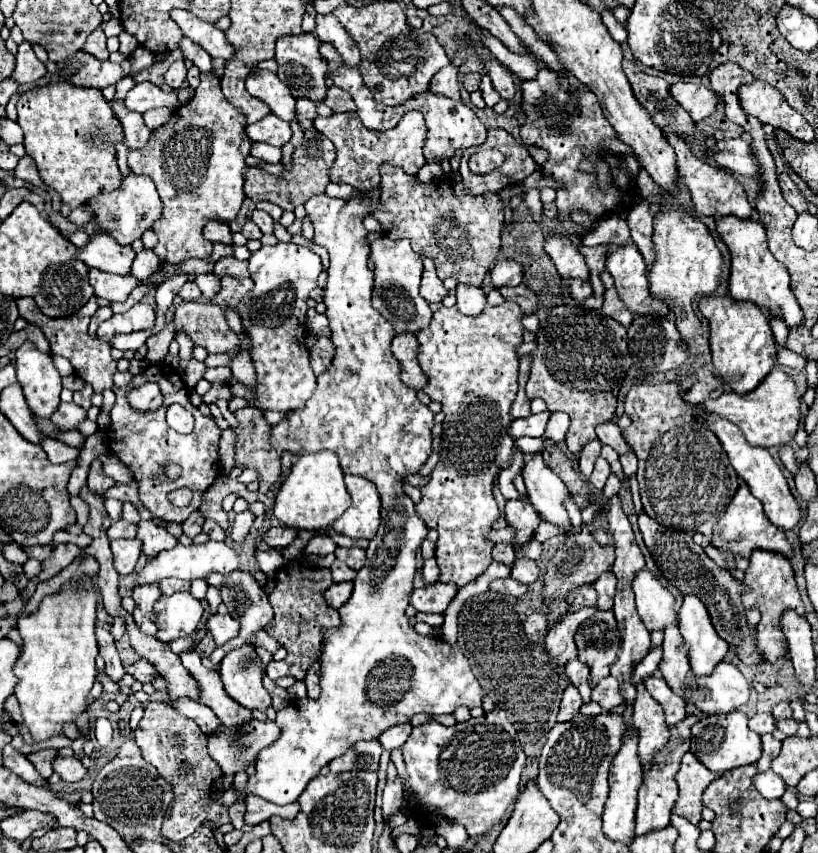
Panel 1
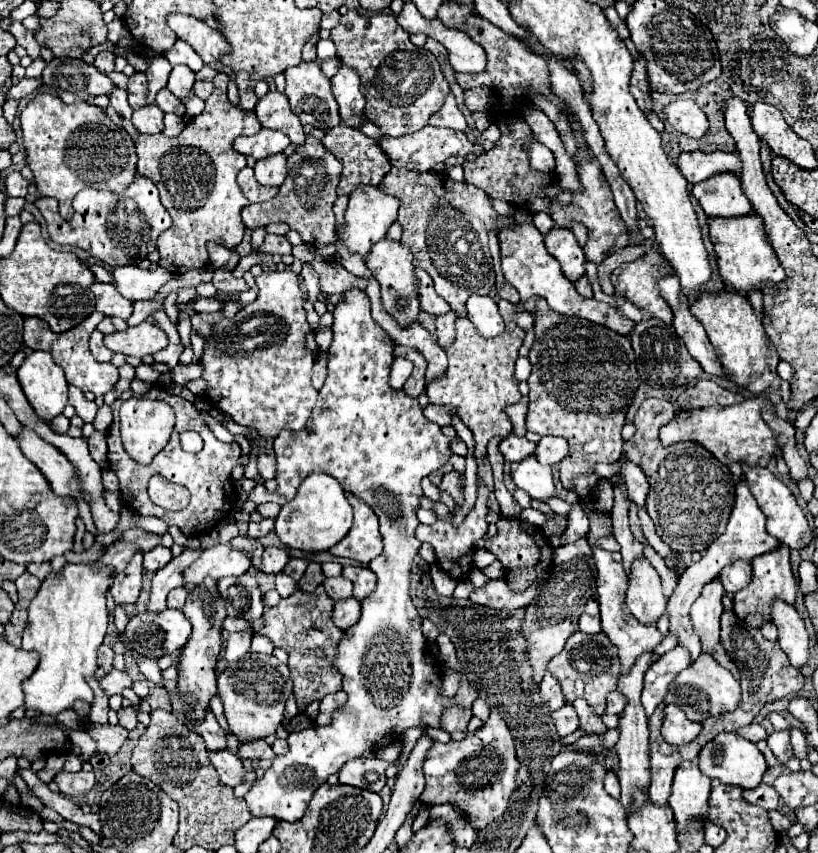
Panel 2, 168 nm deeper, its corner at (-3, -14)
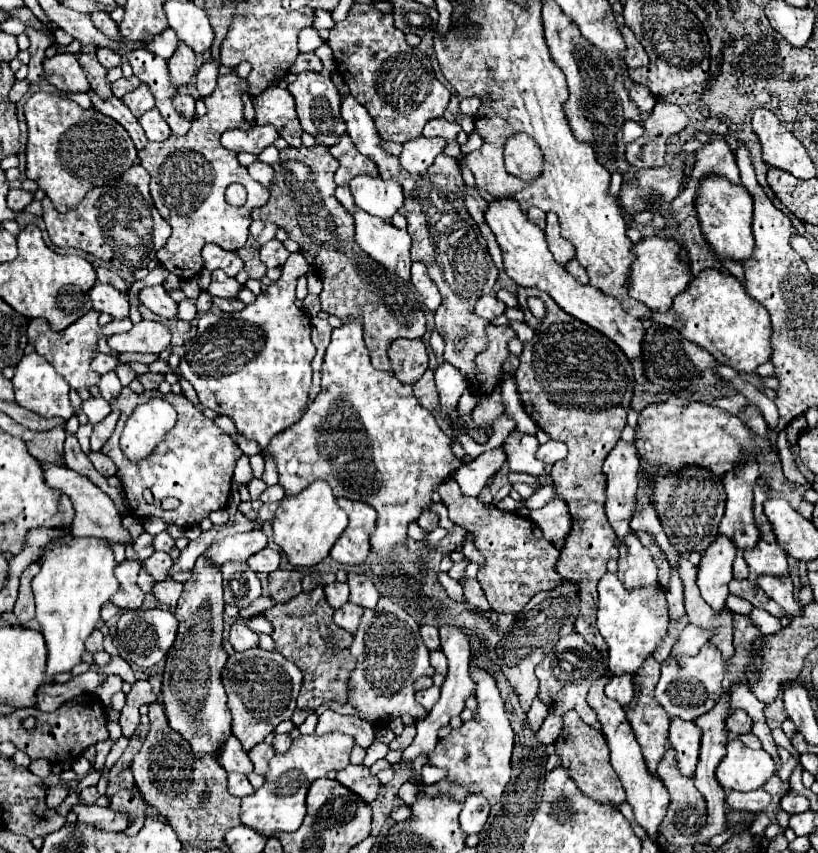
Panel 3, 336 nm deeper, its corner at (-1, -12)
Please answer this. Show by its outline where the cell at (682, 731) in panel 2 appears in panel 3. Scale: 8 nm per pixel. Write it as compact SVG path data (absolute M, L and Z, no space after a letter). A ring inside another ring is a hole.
M673 718L667 736L671 748L677 752L679 768L685 776L695 774L697 758L699 758L699 742L701 742L701 728L695 722L685 722L681 718Z

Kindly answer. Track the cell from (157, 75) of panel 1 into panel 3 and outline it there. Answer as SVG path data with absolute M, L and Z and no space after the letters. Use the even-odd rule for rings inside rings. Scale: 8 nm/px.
M131 76L131 78L119 78L117 82L111 84L111 90L113 90L113 94L115 94L117 98L123 98L127 92L133 92L139 84L141 84L141 82L139 82L135 76Z

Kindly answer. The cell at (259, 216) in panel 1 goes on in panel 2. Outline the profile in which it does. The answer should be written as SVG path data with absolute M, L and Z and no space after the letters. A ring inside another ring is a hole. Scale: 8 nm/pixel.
M267 234L265 242L259 246L257 252L263 254L291 254L291 244L285 236L275 236L275 234Z

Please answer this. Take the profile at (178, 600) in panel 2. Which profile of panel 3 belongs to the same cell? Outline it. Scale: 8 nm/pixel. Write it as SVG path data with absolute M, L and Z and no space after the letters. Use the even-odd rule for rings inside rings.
M163 580L163 582L155 582L155 584L153 584L153 596L155 596L161 604L169 606L171 610L175 608L175 604L177 604L177 600L179 600L181 590L183 590L183 584L179 584L179 582L175 582L175 580Z

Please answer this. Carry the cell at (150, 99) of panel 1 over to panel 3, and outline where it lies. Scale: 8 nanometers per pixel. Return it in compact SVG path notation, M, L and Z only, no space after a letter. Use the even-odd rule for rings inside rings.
M153 108L153 110L145 112L143 116L139 116L139 124L143 126L147 138L155 140L155 142L163 142L171 134L171 128L167 126L167 122L163 120L163 116L159 114L157 108Z

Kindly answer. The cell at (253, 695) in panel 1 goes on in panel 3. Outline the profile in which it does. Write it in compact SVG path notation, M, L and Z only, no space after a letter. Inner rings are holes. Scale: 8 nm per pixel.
M251 648L245 652L235 652L227 658L221 672L225 692L229 696L229 712L233 716L231 732L239 738L245 752L265 740L281 720L289 720L295 710L295 700L301 686L301 670L283 658L279 652L265 652L261 648Z

